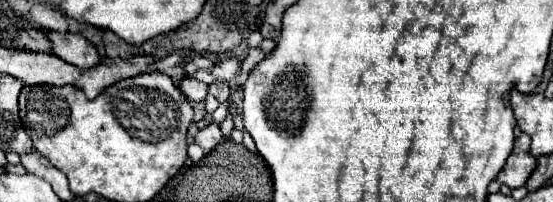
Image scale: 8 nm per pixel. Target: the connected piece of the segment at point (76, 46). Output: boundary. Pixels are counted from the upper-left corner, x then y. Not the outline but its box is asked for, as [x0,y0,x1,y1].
[47,32,101,68]

